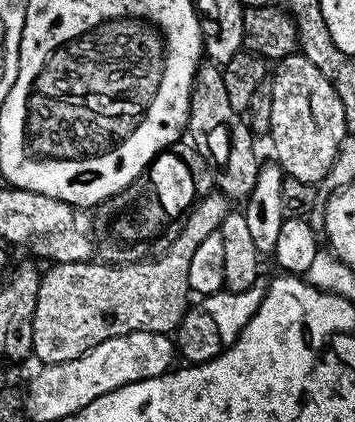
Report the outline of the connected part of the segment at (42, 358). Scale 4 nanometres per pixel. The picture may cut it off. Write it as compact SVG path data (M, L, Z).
M212 191L209 195L199 198L199 202L193 207L193 211L189 215L189 219L185 223L185 227L181 227L181 235L177 235L177 239L173 239L173 243L157 257L152 257L145 261L135 261L132 265L112 265L110 263L98 263L94 260L89 261L61 261L50 266L48 273L44 272L39 279L39 290L37 291L37 307L33 311L33 347L31 352L34 360L39 360L43 365L56 365L57 363L69 363L69 359L77 359L81 355L85 355L93 347L97 347L101 343L105 343L105 339L110 337L120 337L121 335L129 335L133 331L149 331L150 333L170 334L179 325L183 314L189 308L187 297L192 296L189 287L189 263L193 260L193 255L197 252L197 247L201 247L201 243L205 239L209 239L209 235L219 232L221 223L225 219L225 215L229 212L229 202L222 193Z

